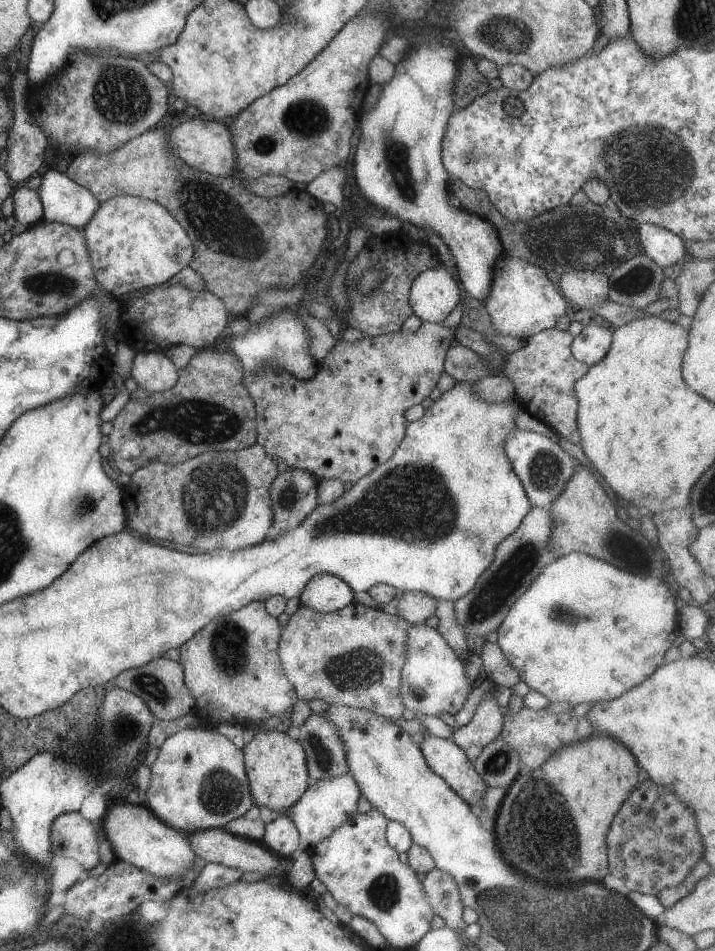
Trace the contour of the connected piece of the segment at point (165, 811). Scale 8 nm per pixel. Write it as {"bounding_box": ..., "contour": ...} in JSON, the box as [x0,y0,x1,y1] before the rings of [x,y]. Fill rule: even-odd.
{"bounding_box":[144,727,255,833],"contour":[[[203,727],[186,728],[166,738],[159,748],[158,758],[151,767],[151,772],[151,786],[145,793],[144,806],[162,822],[184,833],[220,829],[255,805],[246,774],[243,749],[213,730],[205,730]]]}

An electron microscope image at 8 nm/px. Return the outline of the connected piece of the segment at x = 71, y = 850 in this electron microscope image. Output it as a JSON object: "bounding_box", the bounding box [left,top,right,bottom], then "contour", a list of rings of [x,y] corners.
{"bounding_box":[50,810,101,871],"contour":[[[79,810],[57,816],[50,827],[54,856],[68,857],[90,871],[101,860],[98,852],[101,839],[97,829]]]}

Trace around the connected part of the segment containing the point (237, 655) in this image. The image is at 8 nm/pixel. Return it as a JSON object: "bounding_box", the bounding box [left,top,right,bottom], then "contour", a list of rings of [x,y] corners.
{"bounding_box":[178,601,299,726],"contour":[[[252,601],[229,615],[215,618],[182,643],[178,662],[183,666],[184,682],[195,700],[192,710],[196,708],[202,718],[208,714],[220,723],[228,721],[240,726],[256,720],[266,721],[271,716],[287,720],[299,698],[294,685],[284,674],[278,654],[281,630],[280,622],[277,617],[268,614],[265,603]]]}

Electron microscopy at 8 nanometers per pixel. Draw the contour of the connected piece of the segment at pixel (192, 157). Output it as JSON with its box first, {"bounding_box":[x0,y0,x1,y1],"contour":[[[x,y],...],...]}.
{"bounding_box":[168,116,237,177],"contour":[[[199,116],[194,120],[182,122],[178,126],[168,127],[171,128],[171,149],[174,149],[174,154],[187,165],[221,177],[230,177],[237,170],[237,154],[229,126],[220,123],[220,121]]]}

